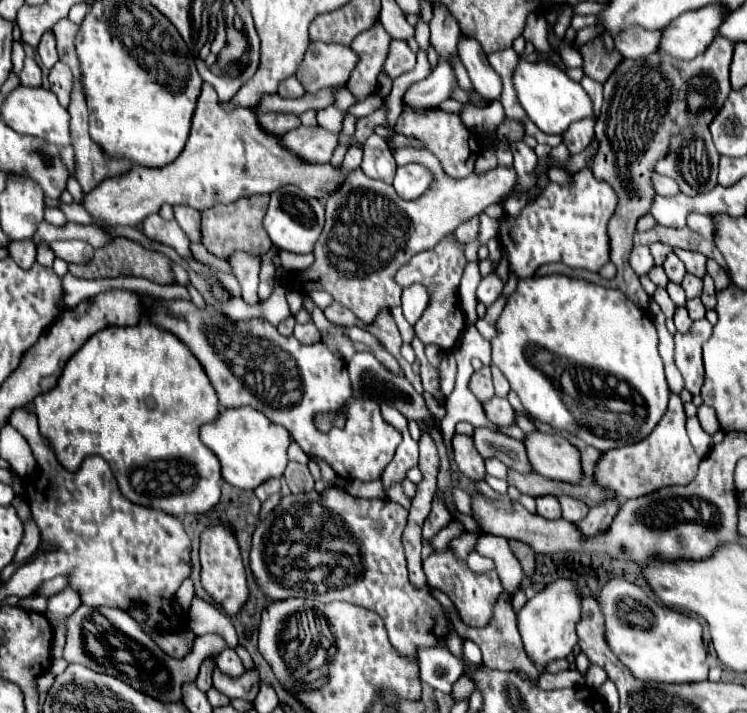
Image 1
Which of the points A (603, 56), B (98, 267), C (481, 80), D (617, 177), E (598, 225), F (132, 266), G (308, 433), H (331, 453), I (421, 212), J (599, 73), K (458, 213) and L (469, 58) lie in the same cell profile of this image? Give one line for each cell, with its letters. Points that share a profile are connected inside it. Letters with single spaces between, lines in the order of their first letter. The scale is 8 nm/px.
A J
B F
C L
D
E
G H
I K

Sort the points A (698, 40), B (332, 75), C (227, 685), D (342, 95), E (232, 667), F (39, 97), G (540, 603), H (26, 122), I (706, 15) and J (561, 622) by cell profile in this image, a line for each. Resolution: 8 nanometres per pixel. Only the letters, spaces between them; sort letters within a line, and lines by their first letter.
A I
B
C
D
E
F H
G J

